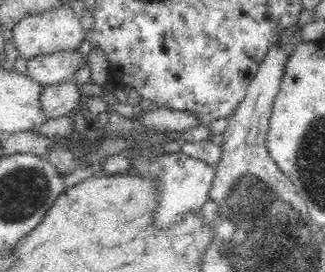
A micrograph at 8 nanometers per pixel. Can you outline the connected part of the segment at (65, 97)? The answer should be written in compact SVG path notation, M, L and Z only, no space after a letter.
M73 79L62 84L43 86L40 94L42 113L47 119L71 115L76 109L81 108L80 96L84 95Z

